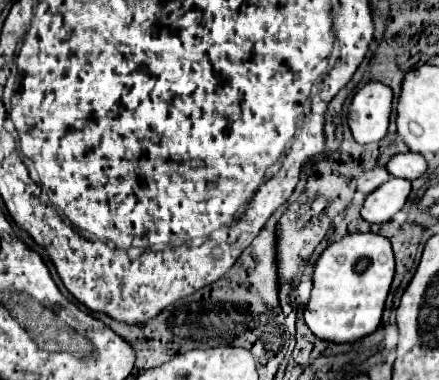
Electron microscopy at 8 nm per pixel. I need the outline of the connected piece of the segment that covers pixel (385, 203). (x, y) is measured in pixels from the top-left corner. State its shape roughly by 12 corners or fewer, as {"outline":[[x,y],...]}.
{"outline":[[391,178],[361,208],[371,224],[389,222],[407,202],[411,182]]}

